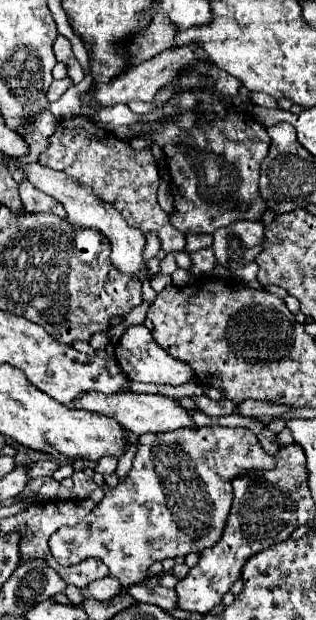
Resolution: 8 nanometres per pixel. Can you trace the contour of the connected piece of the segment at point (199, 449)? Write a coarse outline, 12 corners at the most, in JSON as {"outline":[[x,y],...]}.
{"outline":[[248,428],[144,434],[128,478],[56,530],[122,586],[222,538]]}

